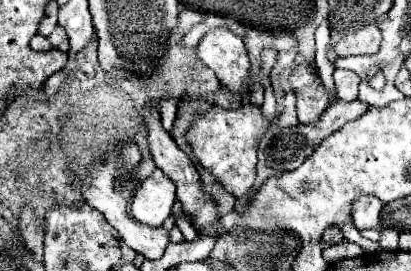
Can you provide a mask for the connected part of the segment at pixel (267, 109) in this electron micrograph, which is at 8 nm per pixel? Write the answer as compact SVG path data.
M270 84L264 89L264 102L261 106L261 111L264 117L270 121L276 118L276 99Z

